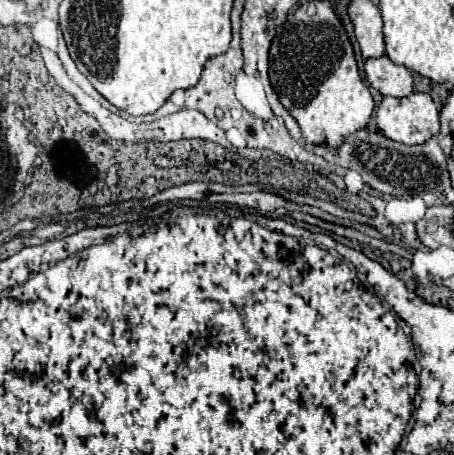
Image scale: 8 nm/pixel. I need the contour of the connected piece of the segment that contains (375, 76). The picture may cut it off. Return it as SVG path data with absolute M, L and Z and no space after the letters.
M387 56L365 62L367 82L383 96L403 98L413 92L413 76L405 66L393 64Z

